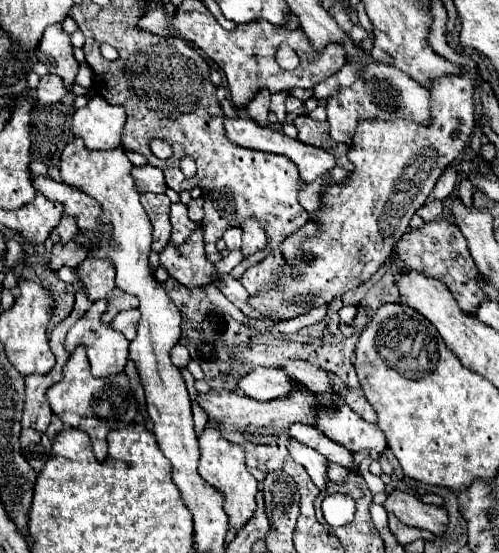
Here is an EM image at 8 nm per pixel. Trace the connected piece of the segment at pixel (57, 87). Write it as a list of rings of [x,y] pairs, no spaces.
[[[44,75],[36,87],[36,93],[38,93],[38,103],[40,105],[52,105],[56,101],[60,101],[68,91],[79,92],[79,95],[85,95],[89,89],[82,88],[78,85],[72,85],[71,89],[68,89],[64,85],[64,81],[58,77],[58,75]]]

